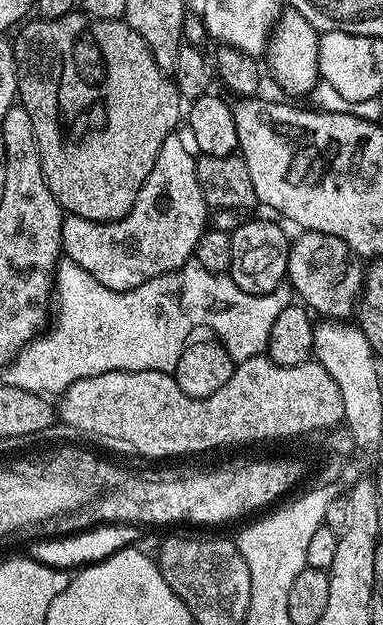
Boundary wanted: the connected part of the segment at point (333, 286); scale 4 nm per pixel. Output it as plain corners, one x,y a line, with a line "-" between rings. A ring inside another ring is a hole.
306,230
298,235
301,236
294,238
289,245
288,286
310,312
318,316
321,314
325,319
348,320
349,314
352,311
354,314
359,307
361,288
365,281
362,260
347,244
339,241
339,237

